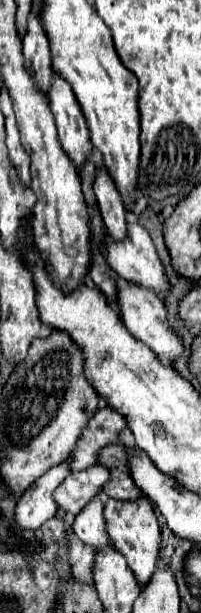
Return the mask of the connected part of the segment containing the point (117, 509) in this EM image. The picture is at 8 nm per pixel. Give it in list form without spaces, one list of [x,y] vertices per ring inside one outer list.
[[[108,498],[104,504],[104,518],[106,518],[106,530],[110,536],[112,546],[126,556],[128,566],[132,566],[136,580],[140,584],[146,584],[156,570],[158,560],[158,548],[160,548],[160,526],[154,512],[154,506],[150,500],[140,498],[134,502],[122,502]]]

